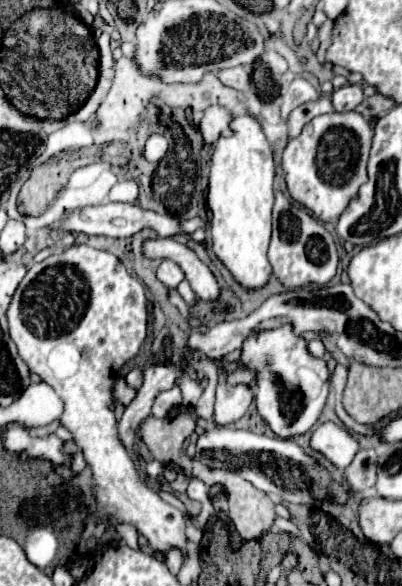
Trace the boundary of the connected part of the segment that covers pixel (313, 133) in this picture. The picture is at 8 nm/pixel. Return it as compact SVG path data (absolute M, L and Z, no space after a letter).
M356 111L326 113L308 121L298 137L292 137L282 155L282 171L288 193L294 201L310 209L316 219L336 223L360 185L368 181L366 161L374 137L372 123Z

